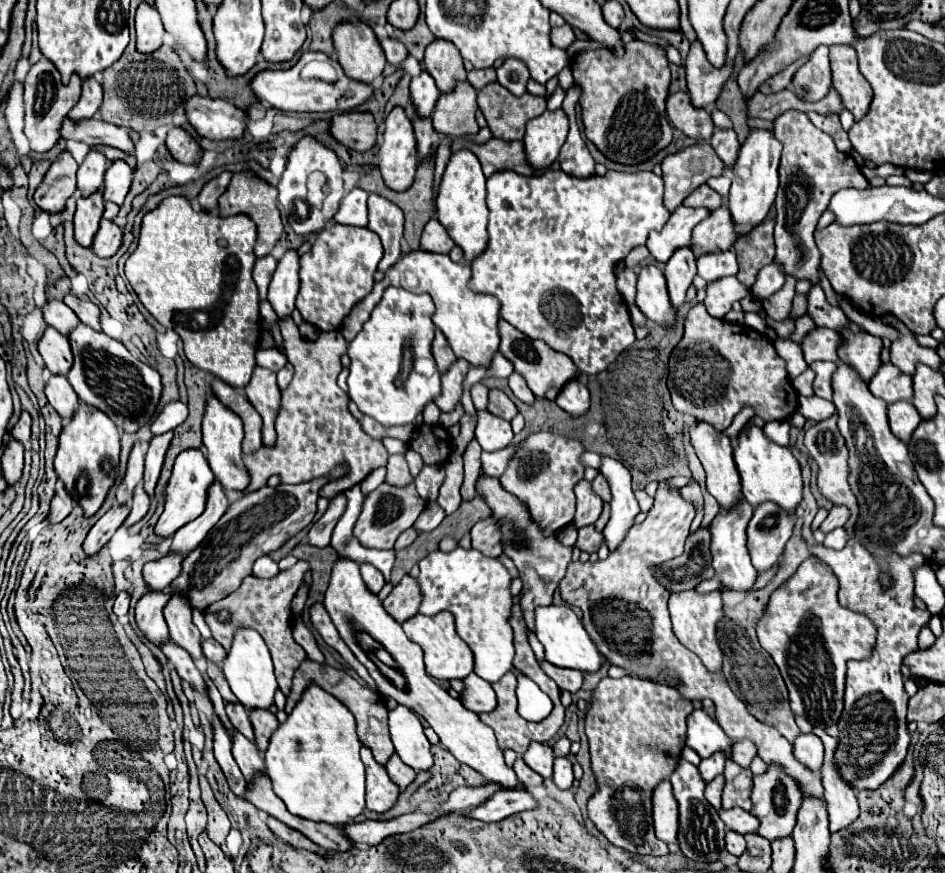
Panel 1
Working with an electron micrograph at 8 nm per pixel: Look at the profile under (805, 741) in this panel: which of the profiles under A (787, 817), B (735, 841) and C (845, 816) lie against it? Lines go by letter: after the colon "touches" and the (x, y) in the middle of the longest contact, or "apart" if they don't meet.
A: apart
B: apart
C: touches (823, 748)

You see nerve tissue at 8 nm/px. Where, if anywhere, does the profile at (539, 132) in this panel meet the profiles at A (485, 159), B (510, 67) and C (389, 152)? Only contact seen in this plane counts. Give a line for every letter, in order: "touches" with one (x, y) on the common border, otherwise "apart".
A: touches (525, 157)
B: apart
C: apart

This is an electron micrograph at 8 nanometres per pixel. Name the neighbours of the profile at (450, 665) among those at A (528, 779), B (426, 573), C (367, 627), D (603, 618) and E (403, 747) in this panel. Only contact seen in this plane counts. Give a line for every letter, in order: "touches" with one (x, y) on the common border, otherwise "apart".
A: apart
B: touches (456, 631)
C: touches (421, 650)
D: apart
E: apart

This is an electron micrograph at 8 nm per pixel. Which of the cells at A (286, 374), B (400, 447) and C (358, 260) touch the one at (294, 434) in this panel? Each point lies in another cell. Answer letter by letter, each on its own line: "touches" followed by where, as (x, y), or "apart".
A: touches (292, 376)
B: touches (384, 447)
C: touches (329, 330)

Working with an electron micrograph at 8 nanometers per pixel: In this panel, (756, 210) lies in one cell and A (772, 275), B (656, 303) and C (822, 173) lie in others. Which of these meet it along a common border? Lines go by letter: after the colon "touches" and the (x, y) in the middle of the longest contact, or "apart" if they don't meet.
A: apart
B: apart
C: touches (778, 164)

